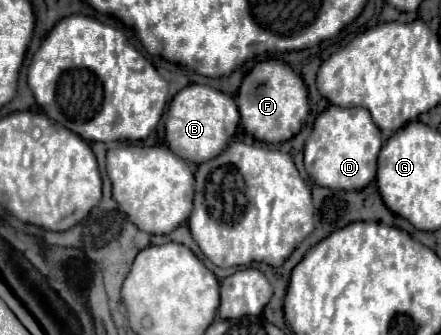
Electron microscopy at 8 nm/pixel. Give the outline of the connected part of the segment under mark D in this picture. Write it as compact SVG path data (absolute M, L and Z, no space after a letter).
M326 108L314 122L304 146L306 172L318 186L332 190L362 190L376 176L376 156L382 148L382 134L366 108Z

